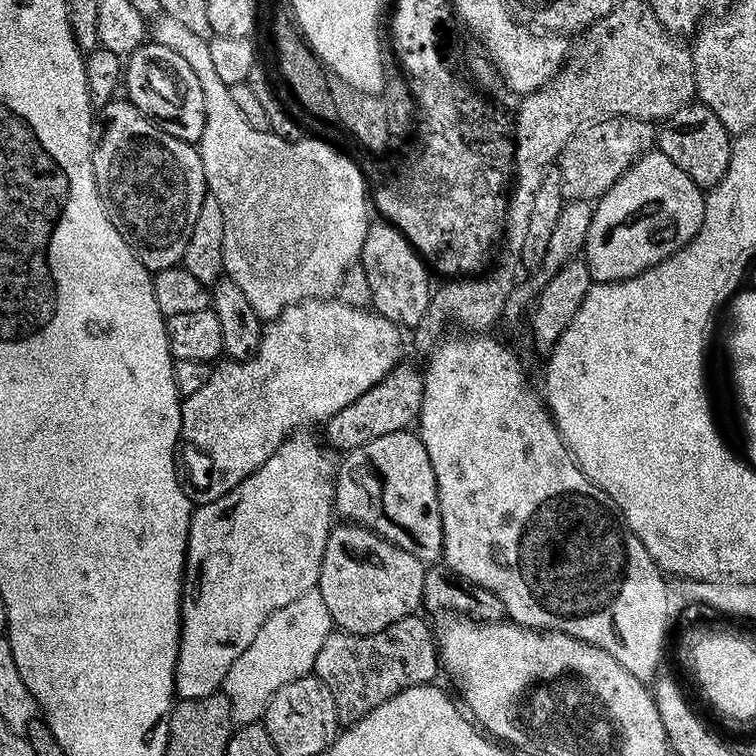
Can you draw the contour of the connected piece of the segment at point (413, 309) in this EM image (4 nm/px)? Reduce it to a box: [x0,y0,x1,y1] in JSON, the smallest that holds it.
[360,223,433,330]

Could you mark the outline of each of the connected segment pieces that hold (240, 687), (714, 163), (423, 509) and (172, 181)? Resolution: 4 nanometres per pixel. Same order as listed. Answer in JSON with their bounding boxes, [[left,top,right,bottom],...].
[[223,591,333,726],[658,102,734,190],[347,431,444,566],[92,98,210,274]]

